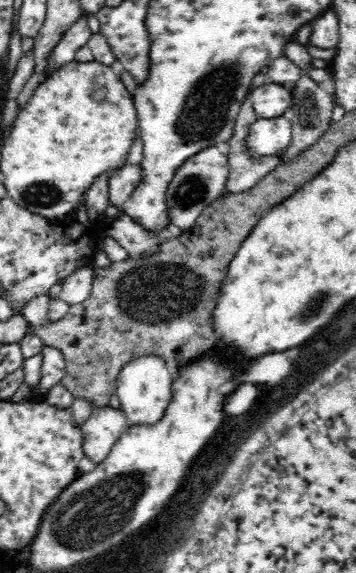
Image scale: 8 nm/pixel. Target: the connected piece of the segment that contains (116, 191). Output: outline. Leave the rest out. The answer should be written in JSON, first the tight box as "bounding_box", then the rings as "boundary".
{"bounding_box":[109,163,142,208],"boundary":[[[125,163],[120,170],[112,174],[109,178],[109,204],[123,208],[124,202],[134,192],[136,186],[142,178],[141,165]]]}

